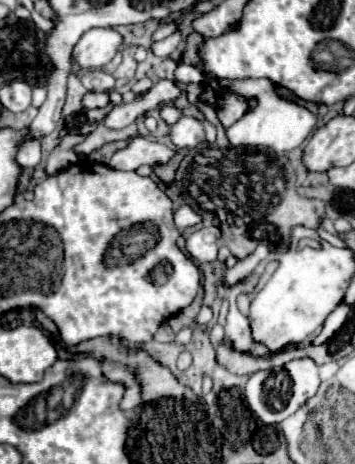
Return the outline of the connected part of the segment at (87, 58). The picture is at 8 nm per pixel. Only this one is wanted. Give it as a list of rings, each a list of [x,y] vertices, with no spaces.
[[[95,27],[81,35],[73,49],[73,59],[85,69],[99,69],[123,47],[123,35],[111,27]]]

